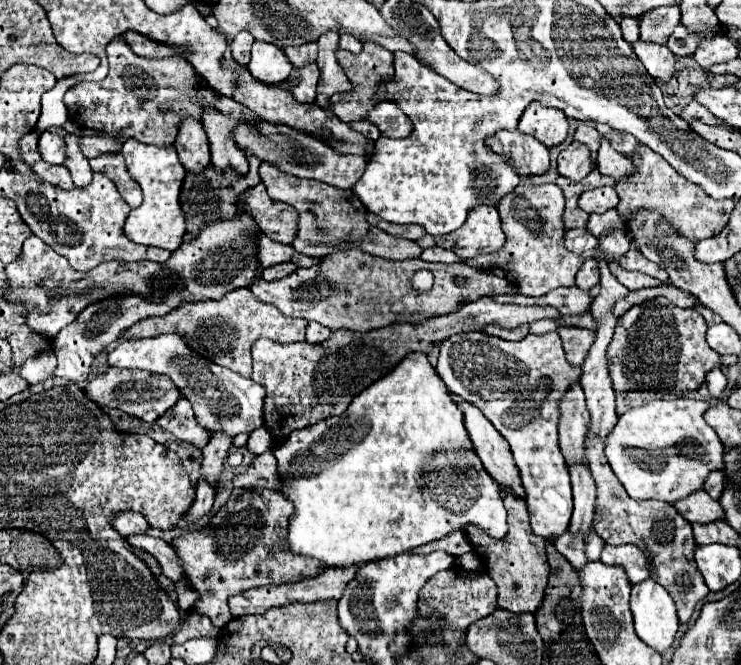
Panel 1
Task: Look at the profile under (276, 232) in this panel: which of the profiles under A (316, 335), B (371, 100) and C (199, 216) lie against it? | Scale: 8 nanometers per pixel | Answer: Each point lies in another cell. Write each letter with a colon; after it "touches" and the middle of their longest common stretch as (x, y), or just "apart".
A: apart
B: apart
C: touches (251, 185)

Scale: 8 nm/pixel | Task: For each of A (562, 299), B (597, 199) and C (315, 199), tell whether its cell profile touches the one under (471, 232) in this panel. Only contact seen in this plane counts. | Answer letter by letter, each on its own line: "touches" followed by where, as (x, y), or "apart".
A: apart
B: apart
C: touches (418, 245)

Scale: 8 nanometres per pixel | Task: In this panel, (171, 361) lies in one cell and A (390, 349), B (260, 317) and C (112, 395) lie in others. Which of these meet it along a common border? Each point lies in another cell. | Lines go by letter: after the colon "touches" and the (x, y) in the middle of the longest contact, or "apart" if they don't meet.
A: touches (264, 397)
B: touches (191, 351)
C: touches (152, 372)

